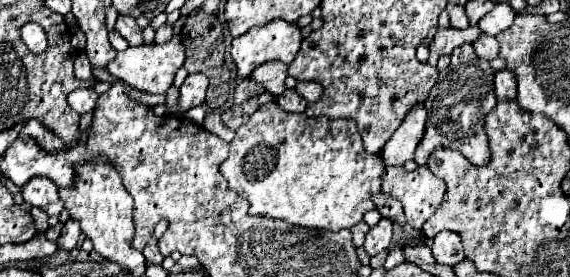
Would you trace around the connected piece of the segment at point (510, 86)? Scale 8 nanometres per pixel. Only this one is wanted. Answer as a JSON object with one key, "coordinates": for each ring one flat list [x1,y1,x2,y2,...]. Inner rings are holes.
{"coordinates":[[507,70,495,72,495,94,497,94,497,100,515,100,517,84,511,72]]}

